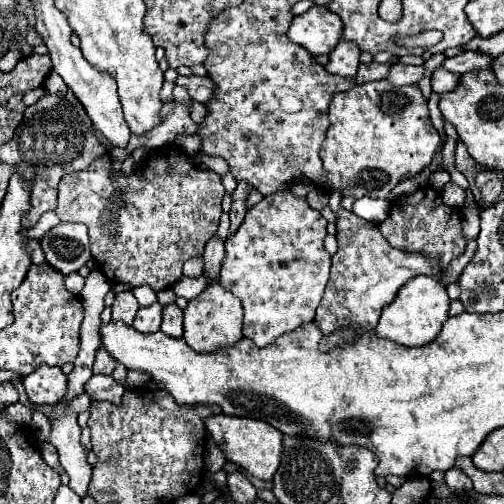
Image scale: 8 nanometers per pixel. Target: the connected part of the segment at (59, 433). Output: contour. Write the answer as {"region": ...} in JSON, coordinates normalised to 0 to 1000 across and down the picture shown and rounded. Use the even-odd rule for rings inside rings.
{"region":[[[151,821],[103,833],[95,877],[103,877],[115,893],[119,921],[139,948],[139,968],[167,988],[183,948],[183,925],[171,917],[171,893],[159,881],[159,845],[151,837]]]}

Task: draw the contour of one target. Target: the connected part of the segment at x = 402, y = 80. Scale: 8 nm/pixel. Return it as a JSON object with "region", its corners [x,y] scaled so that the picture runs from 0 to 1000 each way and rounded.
{"region":[[[782,127],[762,159],[770,159],[778,171],[802,171],[802,167],[825,167],[841,147],[841,131],[806,131],[806,127]]]}

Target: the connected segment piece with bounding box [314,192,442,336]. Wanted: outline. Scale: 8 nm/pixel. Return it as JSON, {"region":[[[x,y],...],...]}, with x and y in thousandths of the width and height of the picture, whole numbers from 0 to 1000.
{"region":[[[675,381],[655,385],[655,413],[671,433],[671,500],[659,508],[655,556],[623,631],[643,667],[675,651],[702,651],[706,659],[738,655],[750,643],[758,611],[782,595],[794,567],[806,563],[813,552],[845,544],[873,556],[877,536],[865,524],[849,520],[849,512],[833,504],[810,504],[802,496],[794,500],[794,492],[782,492],[766,480],[746,440],[726,440],[702,421],[683,417],[675,409]]]}

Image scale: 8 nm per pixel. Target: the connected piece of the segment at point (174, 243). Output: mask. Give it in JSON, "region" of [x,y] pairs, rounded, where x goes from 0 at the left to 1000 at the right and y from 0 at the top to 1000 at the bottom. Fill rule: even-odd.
{"region":[[[353,286],[302,298],[262,349],[226,345],[214,306],[194,310],[163,341],[131,345],[115,365],[115,413],[111,425],[131,440],[159,440],[175,448],[179,496],[190,528],[218,560],[258,560],[262,567],[294,563],[317,579],[361,552],[361,524],[377,512],[401,508],[409,480],[429,464],[440,425],[444,369],[429,341],[397,337],[393,325]]]}

